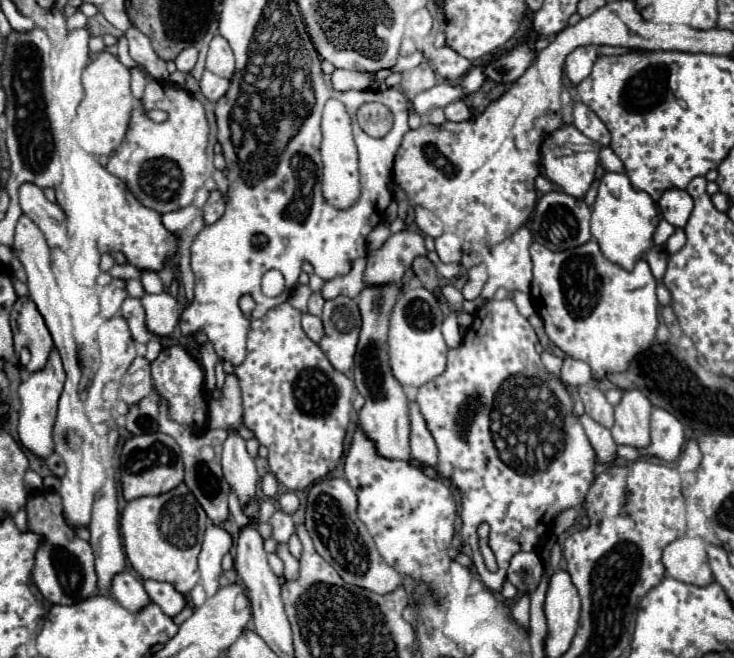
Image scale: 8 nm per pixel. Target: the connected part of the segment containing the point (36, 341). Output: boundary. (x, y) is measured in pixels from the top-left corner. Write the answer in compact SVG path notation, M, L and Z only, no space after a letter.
M18 298L10 314L12 332L14 332L14 348L20 354L22 348L28 348L32 358L26 366L28 372L38 372L46 366L50 352L54 350L54 342L44 324L44 318L36 310L36 304L28 298Z

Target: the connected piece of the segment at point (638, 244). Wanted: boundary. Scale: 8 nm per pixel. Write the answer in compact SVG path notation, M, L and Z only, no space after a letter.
M614 172L604 174L598 186L598 198L592 206L592 224L590 224L592 236L598 242L602 254L610 262L630 272L630 268L634 268L634 264L644 256L644 252L652 248L654 244L652 236L656 226L658 226L658 210L654 206L654 200L646 192L634 190L626 174Z

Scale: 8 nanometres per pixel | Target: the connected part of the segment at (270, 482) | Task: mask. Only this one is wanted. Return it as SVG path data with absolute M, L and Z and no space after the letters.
M272 472L264 474L264 478L262 478L262 482L260 482L260 488L262 488L262 494L264 494L266 498L274 498L274 496L278 494L278 480L274 478Z

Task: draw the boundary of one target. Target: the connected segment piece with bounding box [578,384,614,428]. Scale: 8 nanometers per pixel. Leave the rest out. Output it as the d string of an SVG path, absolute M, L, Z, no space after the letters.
M584 384L578 388L578 394L584 402L588 416L592 416L596 422L600 422L606 428L614 426L614 408L608 404L606 396L602 394L602 390L598 386Z

